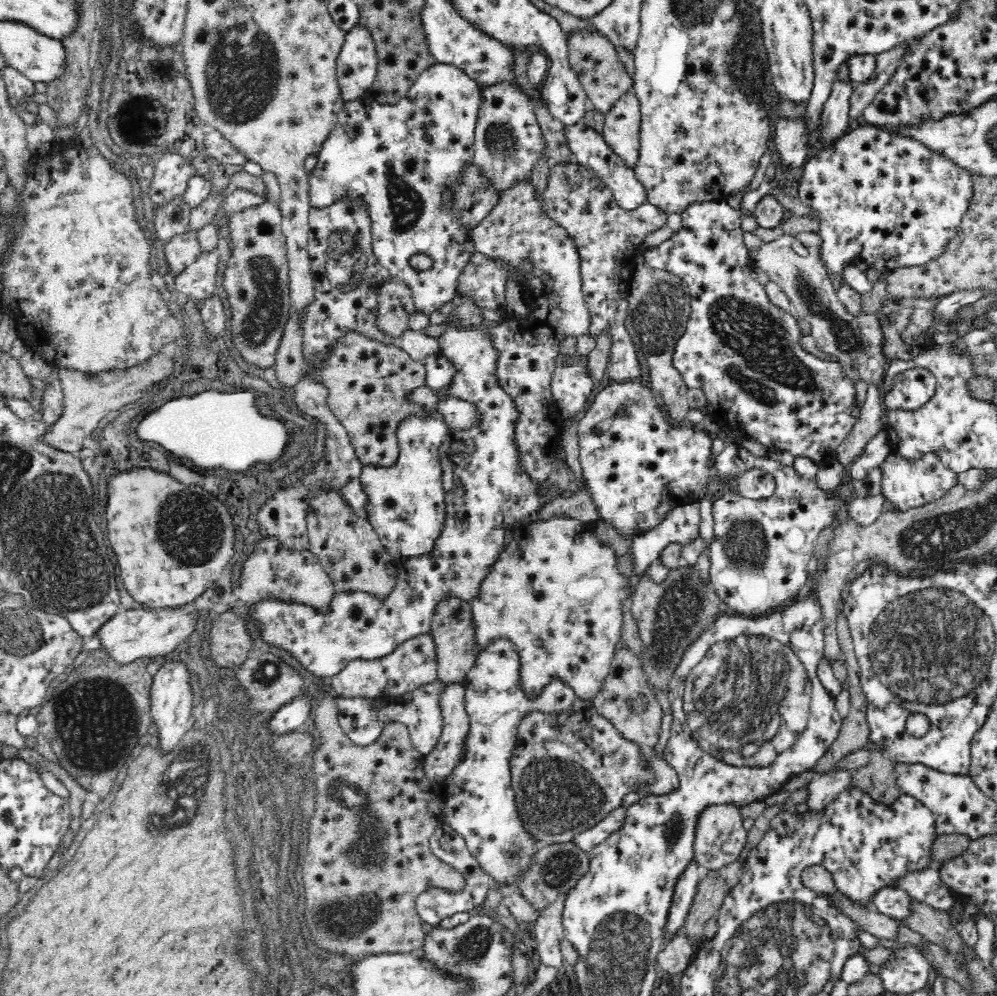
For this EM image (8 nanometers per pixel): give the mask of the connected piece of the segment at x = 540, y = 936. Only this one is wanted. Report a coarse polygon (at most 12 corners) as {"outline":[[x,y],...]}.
{"outline":[[564,896],[543,909],[534,928],[541,962],[564,960]]}

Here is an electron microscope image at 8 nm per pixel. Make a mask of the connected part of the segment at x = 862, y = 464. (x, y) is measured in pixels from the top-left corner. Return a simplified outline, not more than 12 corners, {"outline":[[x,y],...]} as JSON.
{"outline":[[887,431],[874,434],[849,464],[854,484],[890,454]]}

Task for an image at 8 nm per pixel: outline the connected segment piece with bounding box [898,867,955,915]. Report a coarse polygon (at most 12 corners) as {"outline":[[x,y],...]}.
{"outline":[[936,867],[906,875],[898,886],[950,915],[954,897]]}

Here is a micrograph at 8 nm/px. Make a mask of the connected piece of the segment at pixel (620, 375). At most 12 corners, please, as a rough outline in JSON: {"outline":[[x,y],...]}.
{"outline":[[580,162],[551,164],[548,216],[579,248],[608,377],[640,378],[623,326],[630,276],[667,211],[622,208]]}

